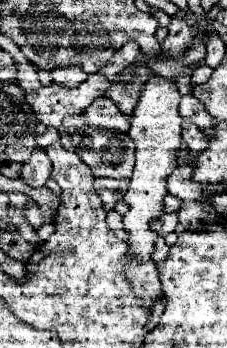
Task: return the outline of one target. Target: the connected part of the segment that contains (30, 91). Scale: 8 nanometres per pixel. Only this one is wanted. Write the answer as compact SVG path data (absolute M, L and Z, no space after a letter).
M18 62L18 86L24 90L24 100L30 104L32 112L36 114L36 120L44 126L52 126L52 128L60 128L64 116L70 114L80 114L84 108L88 108L92 104L92 100L100 98L104 94L106 88L112 86L110 80L106 80L102 74L90 74L90 80L80 84L78 88L64 88L60 84L50 84L50 86L42 86L38 80L38 72L28 64L28 62Z

